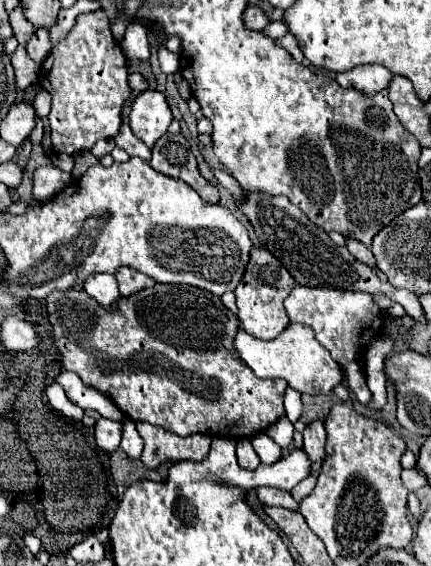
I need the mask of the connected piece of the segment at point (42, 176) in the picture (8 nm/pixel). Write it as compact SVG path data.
M41 165L33 173L33 199L39 203L49 201L71 183L71 175L55 165Z

